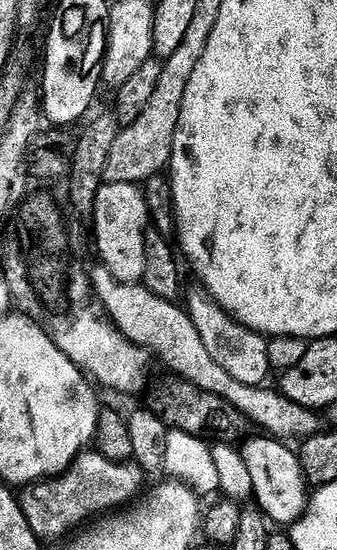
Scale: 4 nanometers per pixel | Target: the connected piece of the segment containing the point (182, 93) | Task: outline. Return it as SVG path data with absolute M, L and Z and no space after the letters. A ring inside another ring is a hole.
M185 43L170 55L162 67L162 76L158 79L158 88L150 99L150 104L134 119L134 123L121 128L114 147L110 147L110 160L106 163L104 179L107 183L130 183L140 185L151 179L155 173L169 168L174 147L174 135L178 131L178 115L182 115L182 99L186 99L186 83L194 75L194 67L206 55L203 43Z

